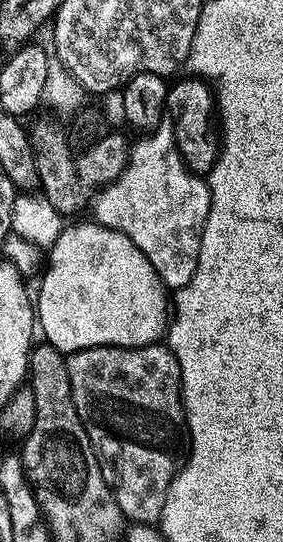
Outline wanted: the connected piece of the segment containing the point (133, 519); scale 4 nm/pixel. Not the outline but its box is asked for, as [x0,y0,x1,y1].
[65,345,187,524]

